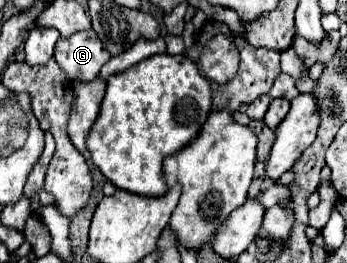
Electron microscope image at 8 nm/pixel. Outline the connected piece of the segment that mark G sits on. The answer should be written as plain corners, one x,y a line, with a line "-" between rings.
77,31
67,39
59,39
55,45
55,59
69,75
69,79
93,81
101,67
111,59
111,55
103,49
95,31

